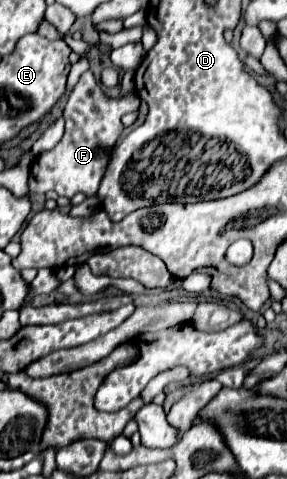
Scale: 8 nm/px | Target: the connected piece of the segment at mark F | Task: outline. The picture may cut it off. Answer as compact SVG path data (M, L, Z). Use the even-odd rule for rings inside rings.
M86 71L66 103L64 137L54 149L42 153L32 161L30 193L46 193L50 189L56 189L58 195L64 195L68 199L72 199L76 193L84 193L88 197L96 195L108 165L108 155L124 131L120 119L124 113L136 111L138 107L140 107L140 99L136 93L130 93L120 99L104 97L104 93L98 89L92 71Z

